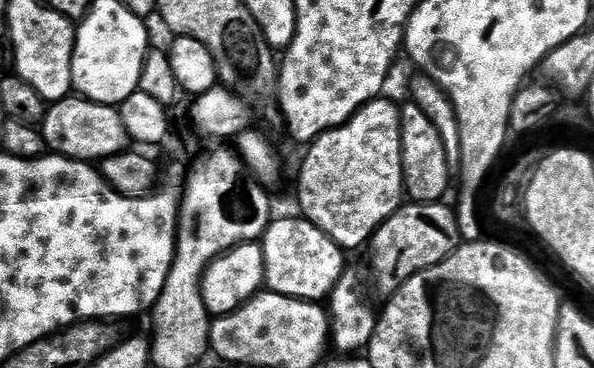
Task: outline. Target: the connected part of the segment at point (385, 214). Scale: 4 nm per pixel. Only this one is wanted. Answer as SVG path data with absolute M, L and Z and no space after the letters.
M381 96L368 102L349 122L337 130L328 130L307 147L308 155L300 166L299 213L330 236L345 251L356 250L367 243L376 230L405 201L400 139L400 106Z

